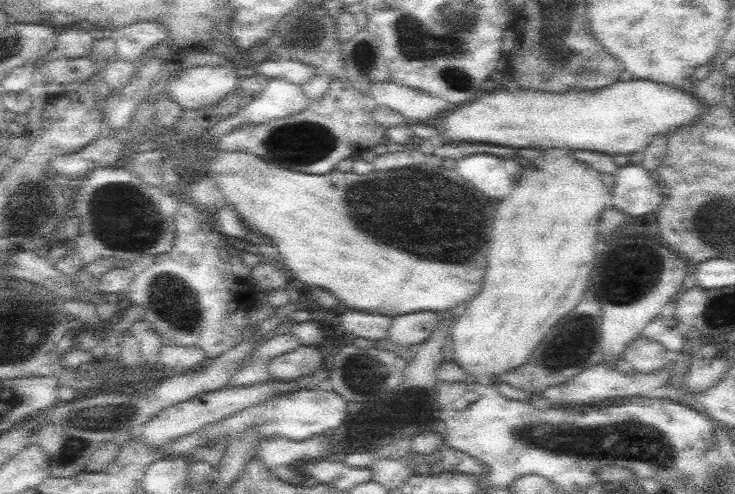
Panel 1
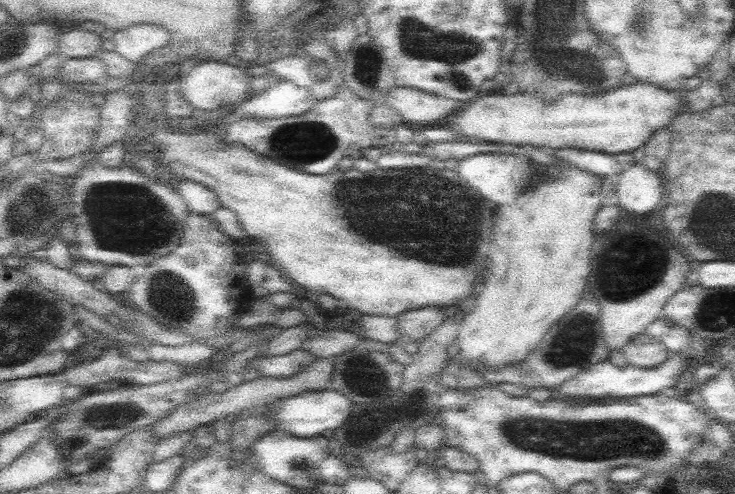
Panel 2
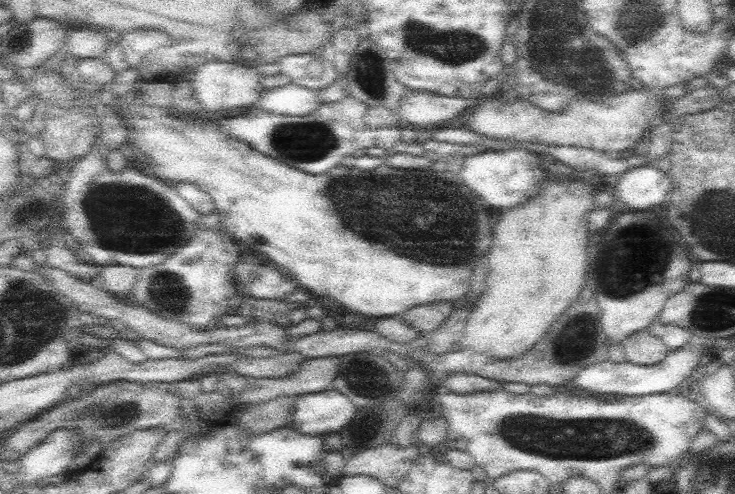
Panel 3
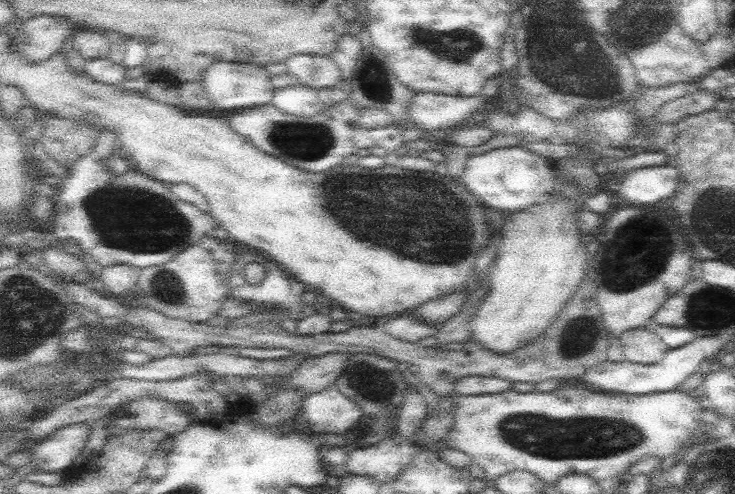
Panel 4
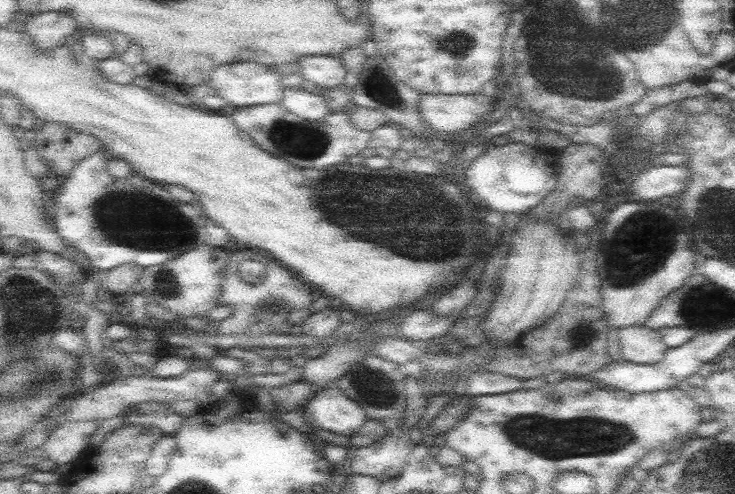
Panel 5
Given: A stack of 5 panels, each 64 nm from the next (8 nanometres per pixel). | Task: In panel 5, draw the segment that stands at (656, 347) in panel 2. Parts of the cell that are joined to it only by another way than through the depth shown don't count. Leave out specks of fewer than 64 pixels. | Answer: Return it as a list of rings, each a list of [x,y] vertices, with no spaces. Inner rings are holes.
[[[645,326],[623,328],[619,332],[619,344],[623,362],[631,364],[657,364],[669,352],[669,346],[659,332]]]

